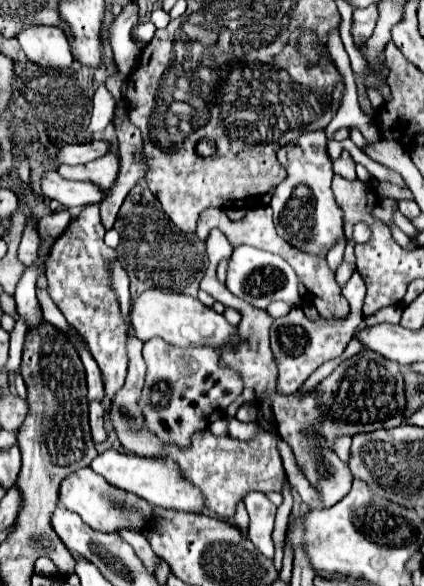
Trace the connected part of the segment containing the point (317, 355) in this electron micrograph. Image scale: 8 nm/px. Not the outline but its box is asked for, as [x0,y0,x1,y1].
[270,271,364,393]

